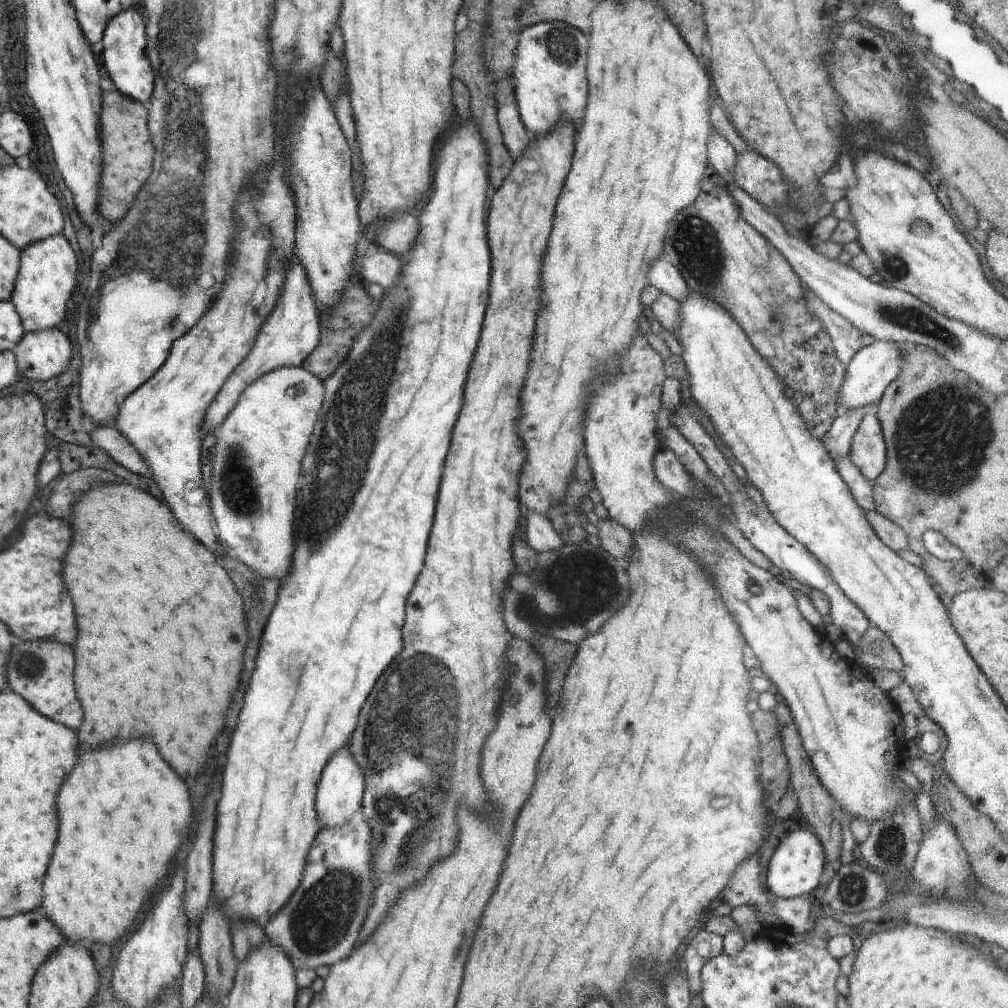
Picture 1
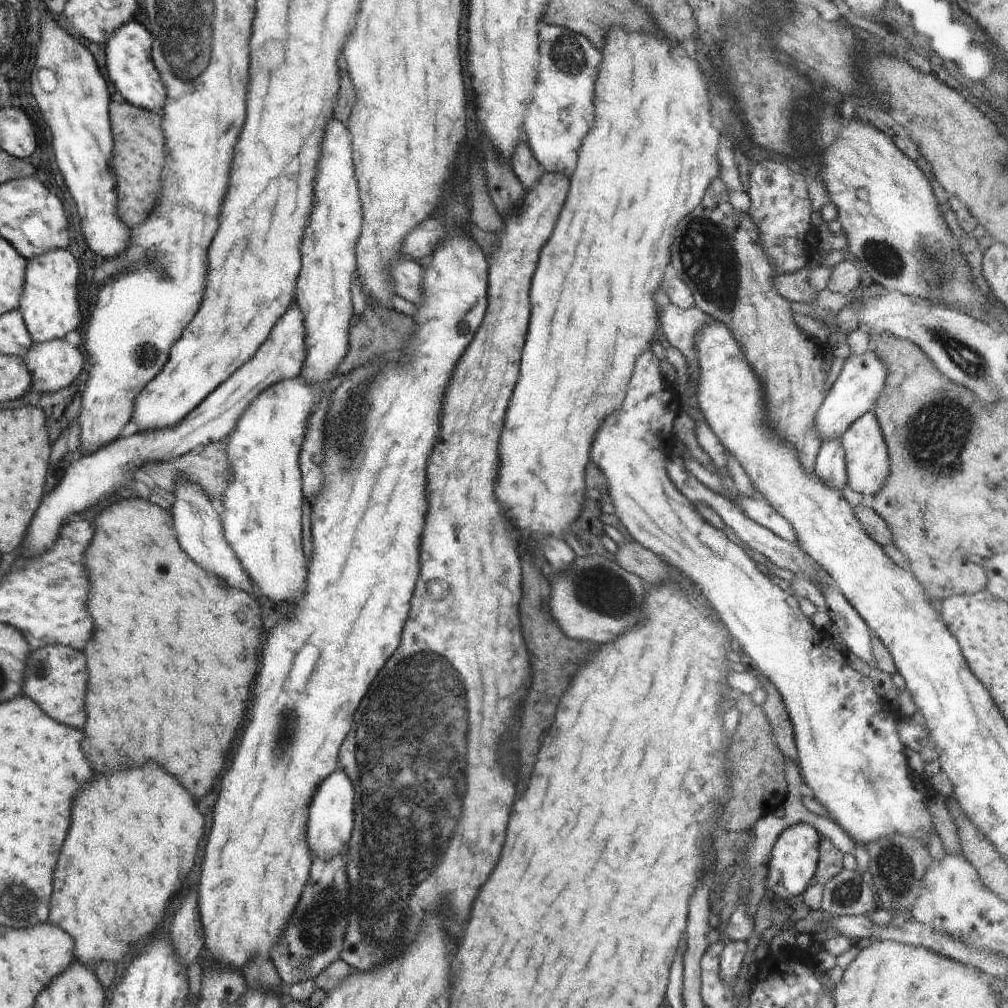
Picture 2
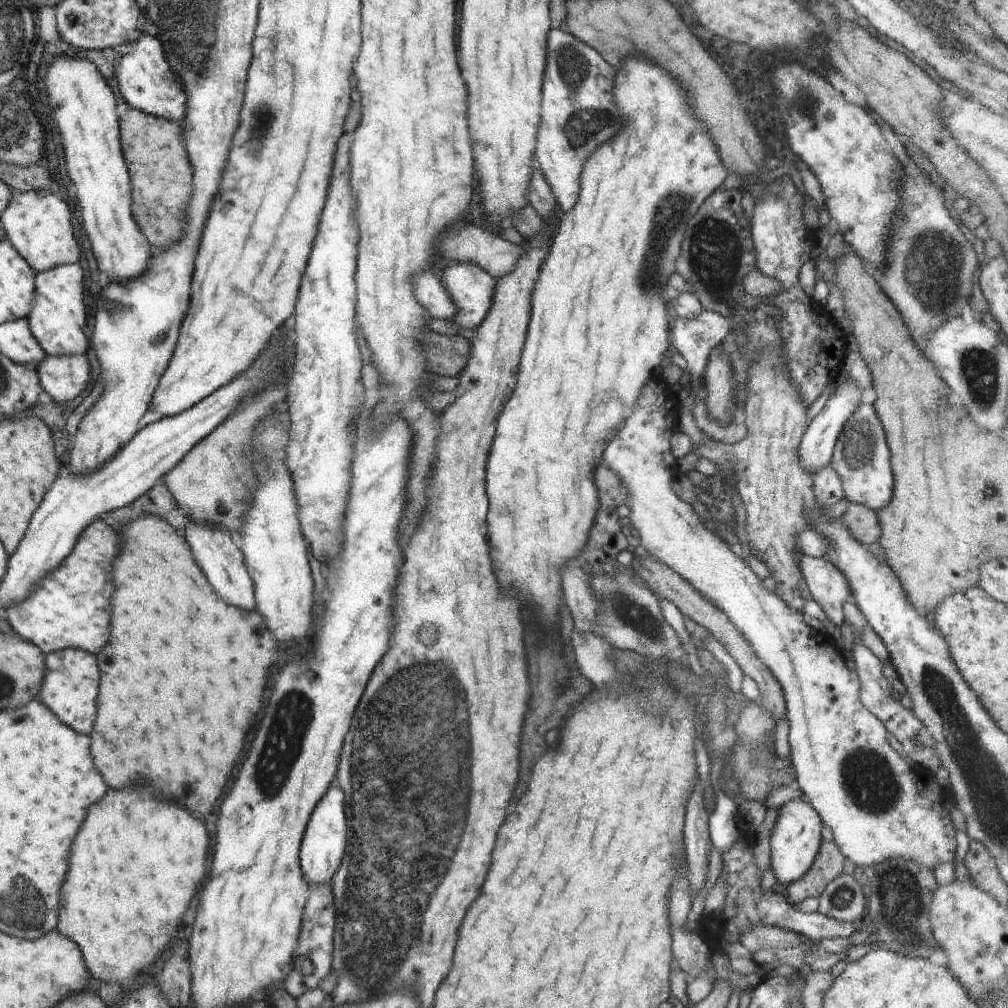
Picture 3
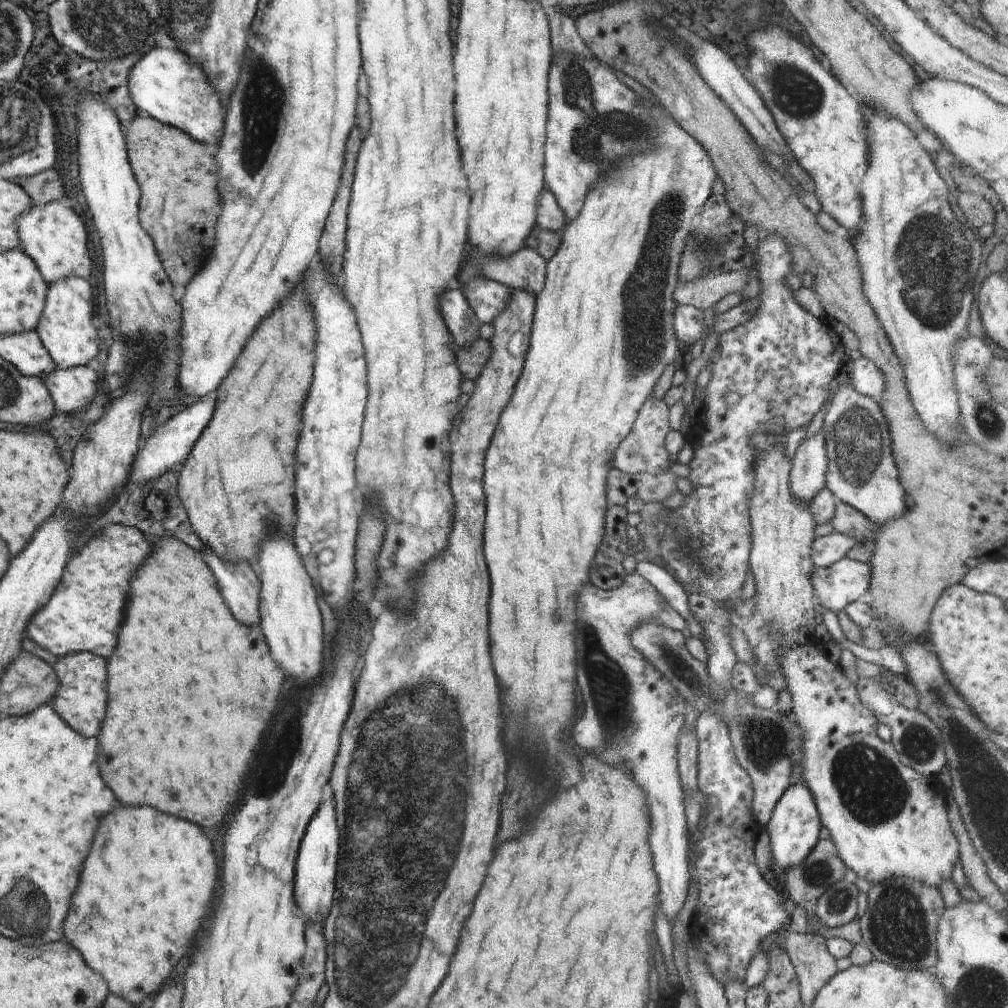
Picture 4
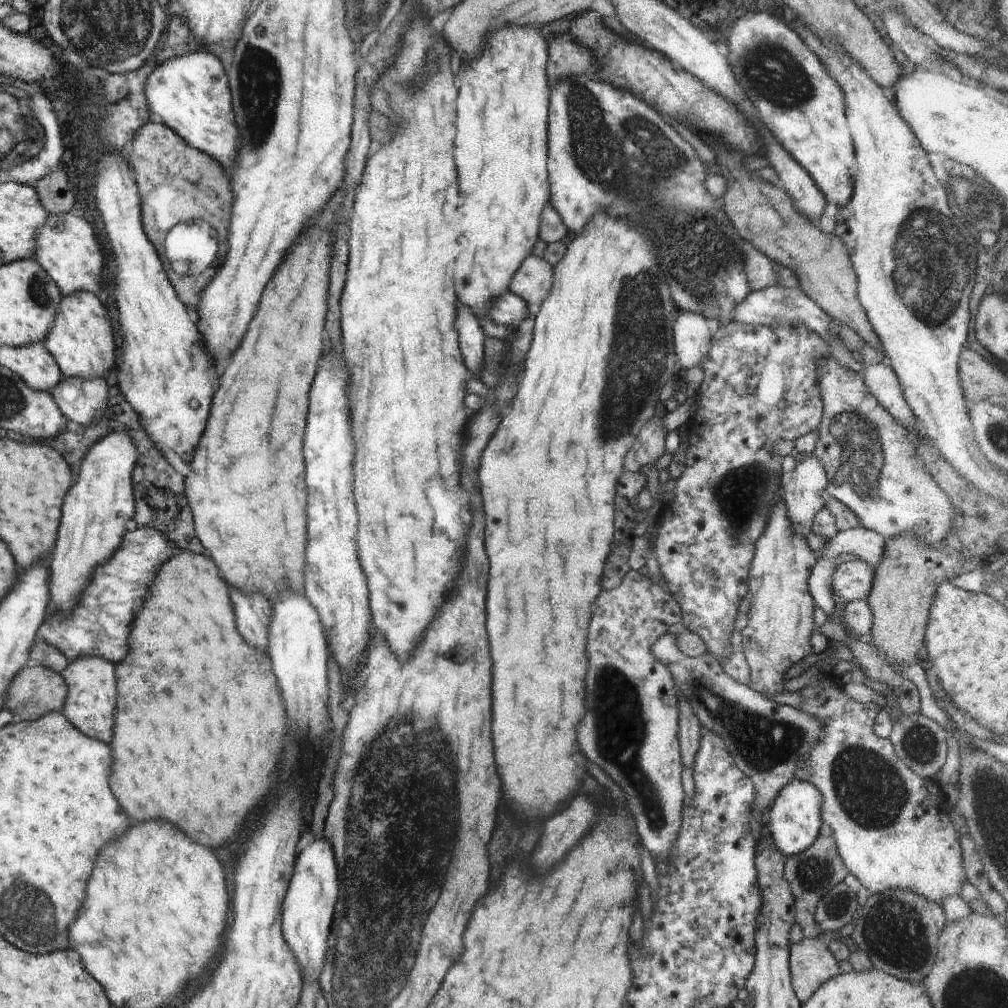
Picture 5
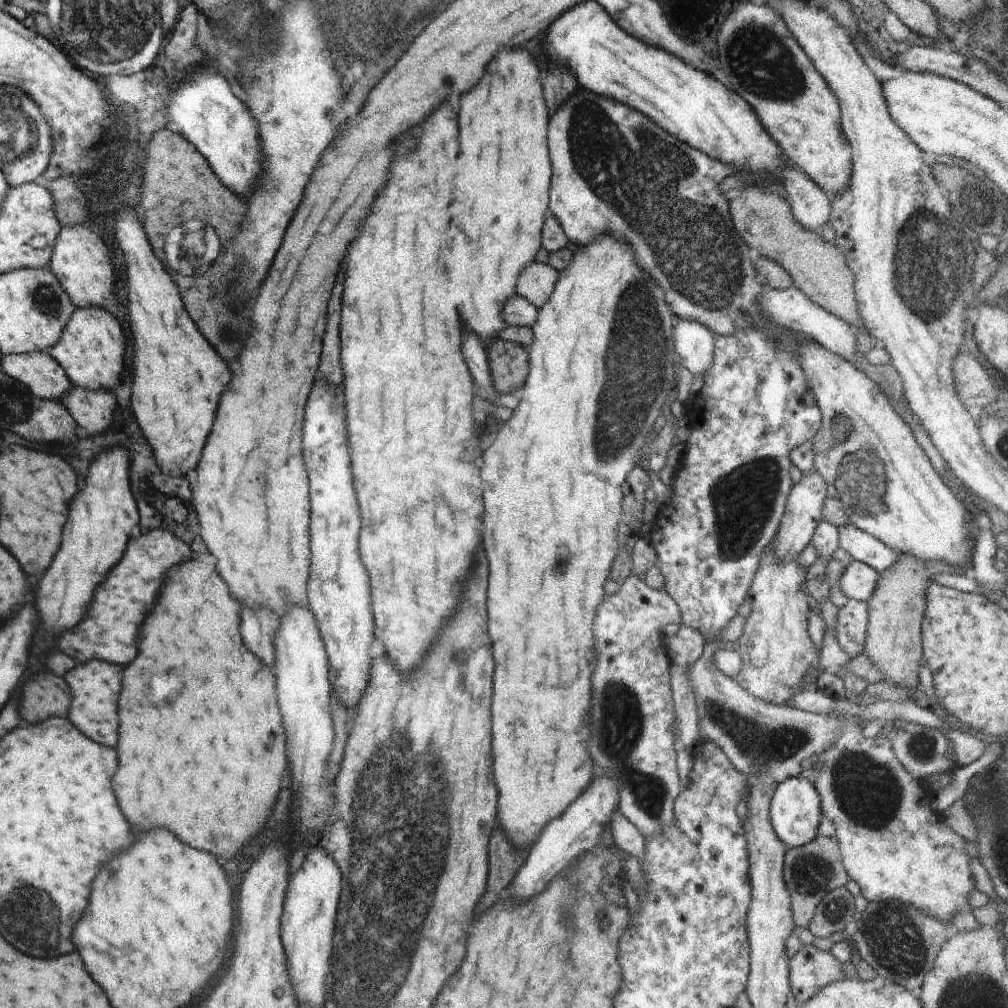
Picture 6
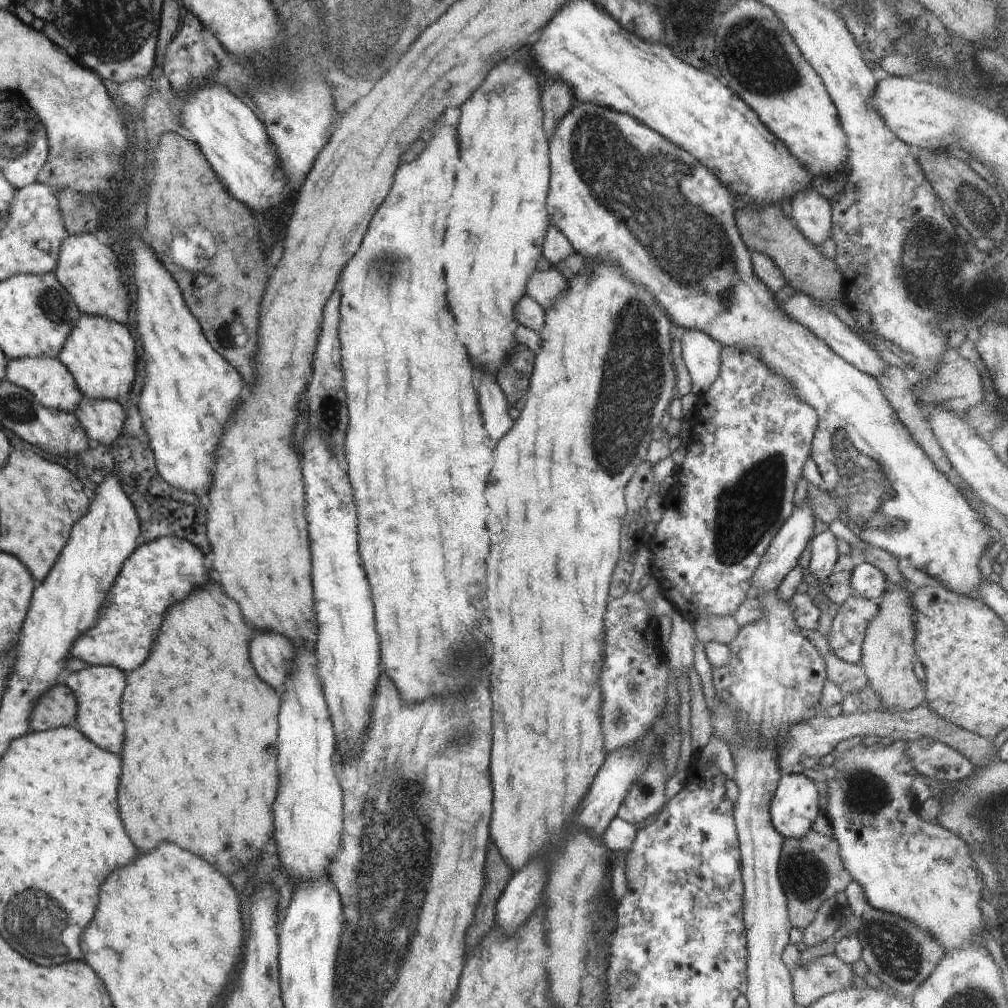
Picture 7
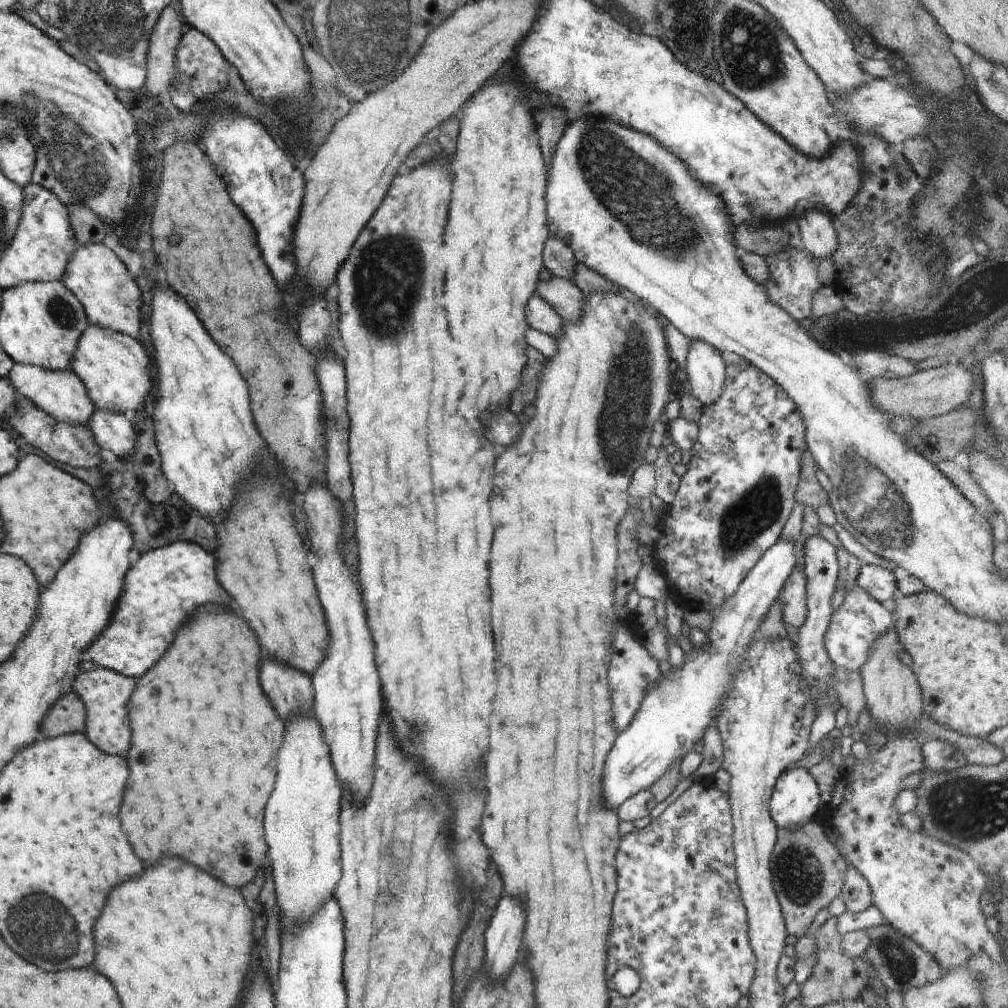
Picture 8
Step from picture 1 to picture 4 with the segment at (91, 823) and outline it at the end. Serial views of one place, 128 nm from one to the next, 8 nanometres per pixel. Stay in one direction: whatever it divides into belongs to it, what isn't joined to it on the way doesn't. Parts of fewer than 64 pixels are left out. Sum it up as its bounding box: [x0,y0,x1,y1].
[64,806,216,1002]

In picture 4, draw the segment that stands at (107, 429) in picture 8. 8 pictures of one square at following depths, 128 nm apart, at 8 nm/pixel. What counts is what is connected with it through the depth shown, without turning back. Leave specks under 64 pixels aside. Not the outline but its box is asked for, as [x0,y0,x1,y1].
[43,366,101,414]

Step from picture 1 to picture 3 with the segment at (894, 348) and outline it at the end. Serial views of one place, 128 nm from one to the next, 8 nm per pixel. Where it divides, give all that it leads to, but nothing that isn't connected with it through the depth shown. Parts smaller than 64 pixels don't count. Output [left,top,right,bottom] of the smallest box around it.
[798,380,862,477]

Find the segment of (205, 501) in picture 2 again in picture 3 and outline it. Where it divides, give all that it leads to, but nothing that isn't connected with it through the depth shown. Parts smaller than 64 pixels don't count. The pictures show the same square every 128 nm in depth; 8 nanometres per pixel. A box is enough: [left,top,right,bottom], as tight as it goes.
[184,519,256,610]

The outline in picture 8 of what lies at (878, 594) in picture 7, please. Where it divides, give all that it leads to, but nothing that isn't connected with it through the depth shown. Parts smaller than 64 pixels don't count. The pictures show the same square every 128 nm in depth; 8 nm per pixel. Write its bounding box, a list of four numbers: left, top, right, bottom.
[857,565,900,614]

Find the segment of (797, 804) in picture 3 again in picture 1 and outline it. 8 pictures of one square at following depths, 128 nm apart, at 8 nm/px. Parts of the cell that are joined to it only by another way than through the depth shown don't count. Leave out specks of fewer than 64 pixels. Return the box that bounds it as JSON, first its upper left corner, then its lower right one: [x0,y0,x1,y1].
[766,827,826,899]

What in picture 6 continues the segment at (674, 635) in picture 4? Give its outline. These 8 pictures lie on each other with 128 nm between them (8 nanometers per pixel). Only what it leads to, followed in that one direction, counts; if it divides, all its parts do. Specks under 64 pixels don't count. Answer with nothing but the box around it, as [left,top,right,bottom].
[688,640,849,786]

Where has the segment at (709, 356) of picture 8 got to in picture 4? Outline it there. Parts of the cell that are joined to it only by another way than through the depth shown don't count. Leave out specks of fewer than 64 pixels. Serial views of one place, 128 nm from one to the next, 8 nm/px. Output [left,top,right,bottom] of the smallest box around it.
[673,305,704,352]

